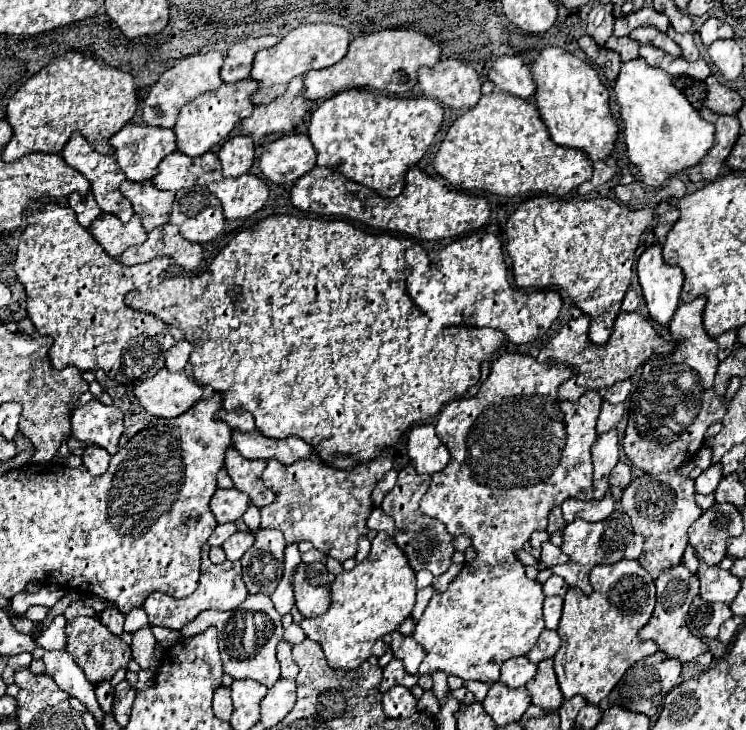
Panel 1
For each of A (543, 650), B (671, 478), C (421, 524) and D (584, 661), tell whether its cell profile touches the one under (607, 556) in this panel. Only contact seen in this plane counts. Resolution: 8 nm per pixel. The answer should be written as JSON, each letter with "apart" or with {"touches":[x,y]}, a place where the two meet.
{"A":"apart","B":{"touches":[630,521]},"C":"apart","D":{"touches":[589,574]}}

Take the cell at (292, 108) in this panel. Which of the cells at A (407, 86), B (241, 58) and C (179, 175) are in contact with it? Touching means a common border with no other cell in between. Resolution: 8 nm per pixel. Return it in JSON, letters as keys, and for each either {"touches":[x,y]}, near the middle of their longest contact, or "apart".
{"A":{"touches":[304,88]},"B":"apart","C":"apart"}

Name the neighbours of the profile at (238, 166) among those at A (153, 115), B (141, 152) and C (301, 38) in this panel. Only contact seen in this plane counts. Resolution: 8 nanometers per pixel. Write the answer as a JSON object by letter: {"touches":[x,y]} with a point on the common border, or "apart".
{"A":"apart","B":"apart","C":"apart"}

